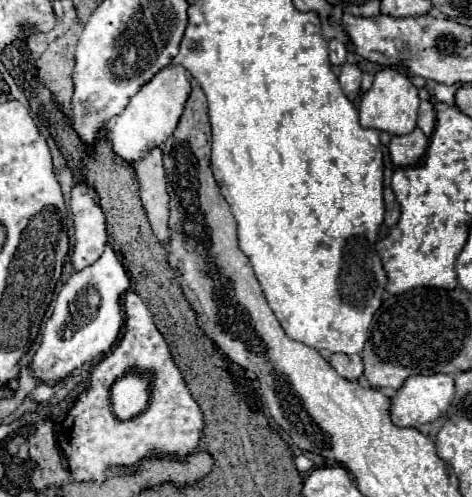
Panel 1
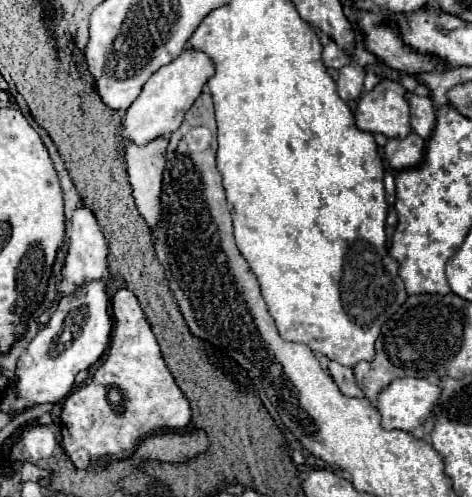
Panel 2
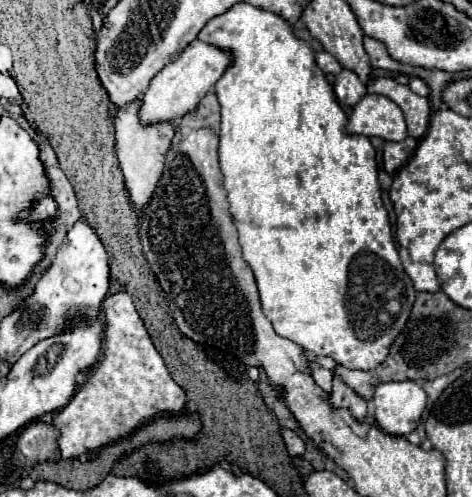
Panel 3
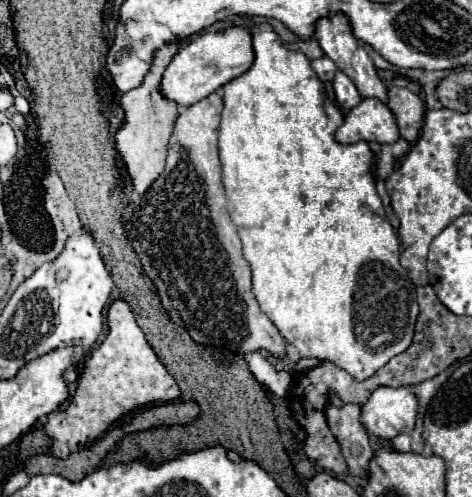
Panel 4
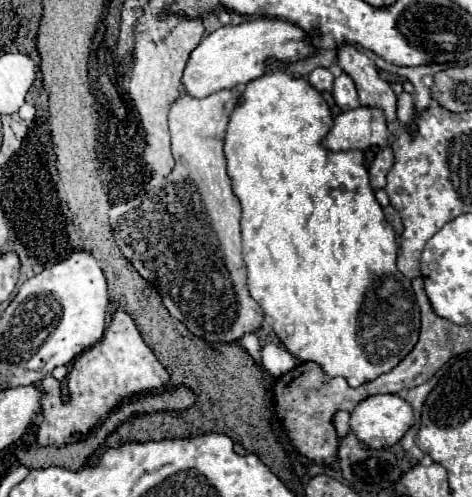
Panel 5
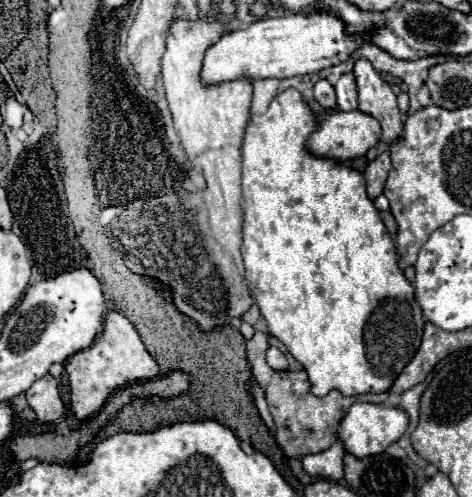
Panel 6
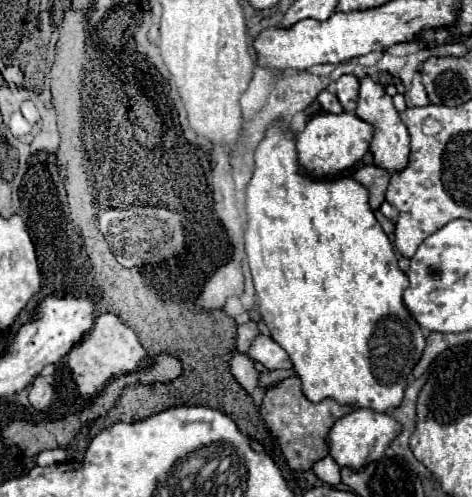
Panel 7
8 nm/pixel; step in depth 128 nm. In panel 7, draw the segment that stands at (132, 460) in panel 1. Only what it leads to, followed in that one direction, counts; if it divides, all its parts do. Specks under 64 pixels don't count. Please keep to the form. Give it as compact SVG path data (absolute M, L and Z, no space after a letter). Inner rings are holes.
M114 314L98 316L94 328L68 354L68 368L72 370L72 378L82 398L96 396L96 392L102 392L112 378L136 372L136 368L144 368L146 362L148 354L138 342L136 334ZM38 376L38 378L34 380L34 384L30 386L30 394L28 394L28 398L30 398L30 404L32 404L34 410L44 412L44 410L48 410L50 404L52 404L54 390L52 390L52 386L46 382L46 378Z

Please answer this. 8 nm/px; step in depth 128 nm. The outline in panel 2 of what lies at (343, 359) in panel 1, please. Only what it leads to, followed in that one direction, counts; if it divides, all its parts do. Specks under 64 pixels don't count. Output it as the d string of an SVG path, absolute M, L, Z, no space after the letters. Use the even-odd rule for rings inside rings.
M330 362L328 370L330 370L334 382L338 384L338 388L342 390L342 394L346 394L346 396L356 396L356 398L364 398L362 390L358 388L358 384L356 384L356 380L354 380L354 372L352 372L350 366L342 366L342 364L338 364L338 362Z

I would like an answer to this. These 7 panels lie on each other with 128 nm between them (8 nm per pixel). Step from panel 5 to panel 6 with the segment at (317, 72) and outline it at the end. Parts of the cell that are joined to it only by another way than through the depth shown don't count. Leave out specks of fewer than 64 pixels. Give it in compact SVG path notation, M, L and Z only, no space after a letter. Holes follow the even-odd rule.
M318 80L314 84L314 98L324 106L324 108L336 108L336 94L334 86L328 80Z

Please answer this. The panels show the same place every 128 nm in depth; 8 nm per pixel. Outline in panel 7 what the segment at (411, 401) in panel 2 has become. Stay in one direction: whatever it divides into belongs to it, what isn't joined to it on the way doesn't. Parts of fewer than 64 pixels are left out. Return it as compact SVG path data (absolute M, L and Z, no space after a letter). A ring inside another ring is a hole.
M354 408L350 414L342 416L332 426L332 430L328 434L330 456L336 460L338 466L348 466L352 470L360 470L362 466L382 458L386 448L392 444L392 440L398 436L400 430L402 430L400 422L396 418L392 418L390 414L374 412L370 408Z

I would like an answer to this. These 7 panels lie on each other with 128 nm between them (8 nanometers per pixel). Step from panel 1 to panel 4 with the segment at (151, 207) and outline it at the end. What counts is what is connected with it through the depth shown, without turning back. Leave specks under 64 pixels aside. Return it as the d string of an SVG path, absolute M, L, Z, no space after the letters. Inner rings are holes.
M178 42L166 44L164 48L160 48L156 52L152 70L146 74L144 82L138 88L124 94L122 102L120 102L122 110L124 110L124 122L116 132L116 150L122 156L122 160L126 164L126 172L132 178L134 190L138 194L144 194L164 170L168 138L172 134L172 128L174 128L174 122L178 116L178 106L160 94L160 78L162 78L166 66L170 64L170 60L174 58L174 54L178 52L178 48L180 48Z

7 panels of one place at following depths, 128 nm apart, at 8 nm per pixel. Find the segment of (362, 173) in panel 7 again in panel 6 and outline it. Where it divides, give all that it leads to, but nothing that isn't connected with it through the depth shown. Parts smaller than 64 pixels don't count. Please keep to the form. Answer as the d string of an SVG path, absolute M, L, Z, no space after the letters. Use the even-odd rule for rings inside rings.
M384 152L384 154L378 154L378 156L368 164L368 168L364 170L368 196L370 196L372 200L382 194L390 168L392 168L392 164L390 164L390 152Z

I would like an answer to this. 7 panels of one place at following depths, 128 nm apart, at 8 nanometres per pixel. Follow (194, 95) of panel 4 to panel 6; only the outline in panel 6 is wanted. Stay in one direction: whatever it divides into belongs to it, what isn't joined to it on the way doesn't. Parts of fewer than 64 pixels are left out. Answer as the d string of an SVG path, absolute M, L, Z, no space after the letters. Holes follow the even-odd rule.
M286 14L256 20L244 30L224 34L212 48L208 48L200 80L204 86L216 86L238 78L260 80L320 72L322 68L348 60L348 56L366 42L362 36L348 36L344 30L344 22L332 14Z

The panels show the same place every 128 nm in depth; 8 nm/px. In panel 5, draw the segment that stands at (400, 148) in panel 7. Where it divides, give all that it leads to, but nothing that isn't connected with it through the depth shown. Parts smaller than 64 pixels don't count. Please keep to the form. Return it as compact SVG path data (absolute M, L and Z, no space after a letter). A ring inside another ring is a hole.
M342 44L336 54L336 64L354 80L362 106L378 106L384 110L388 122L396 120L396 94L378 76L378 68L364 52L354 44Z

